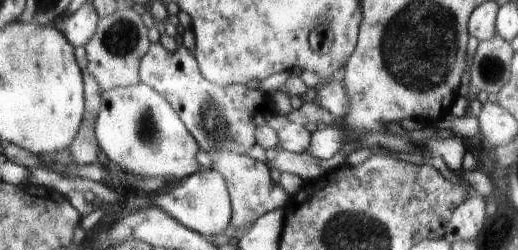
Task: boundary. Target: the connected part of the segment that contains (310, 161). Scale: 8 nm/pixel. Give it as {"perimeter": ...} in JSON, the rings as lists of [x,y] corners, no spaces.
{"perimeter":[[[279,147],[277,152],[278,154],[276,158],[273,161],[267,160],[267,163],[271,163],[271,166],[279,170],[281,173],[287,172],[287,174],[289,174],[289,172],[291,172],[291,174],[297,174],[297,176],[302,178],[305,184],[311,183],[317,178],[321,178],[321,176],[324,174],[321,170],[321,166],[319,165],[320,160],[317,157],[310,155],[307,151],[302,153],[292,153]]]}

